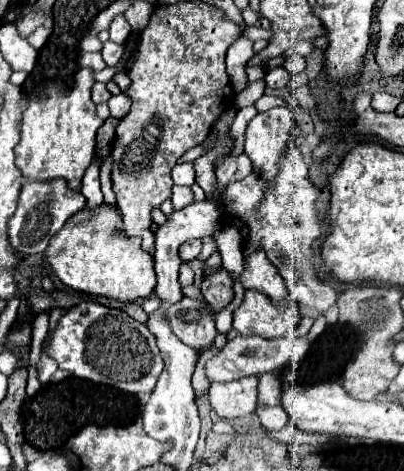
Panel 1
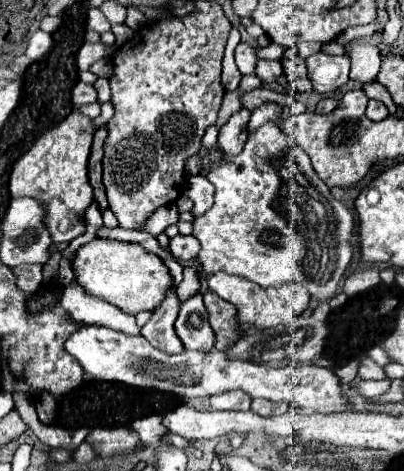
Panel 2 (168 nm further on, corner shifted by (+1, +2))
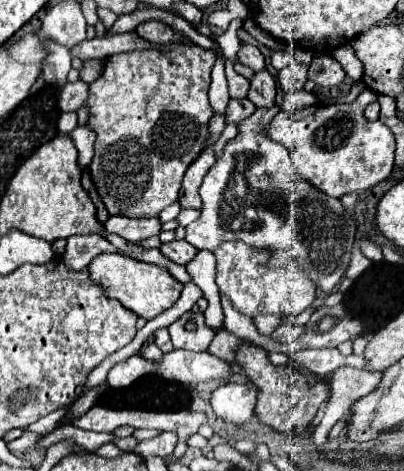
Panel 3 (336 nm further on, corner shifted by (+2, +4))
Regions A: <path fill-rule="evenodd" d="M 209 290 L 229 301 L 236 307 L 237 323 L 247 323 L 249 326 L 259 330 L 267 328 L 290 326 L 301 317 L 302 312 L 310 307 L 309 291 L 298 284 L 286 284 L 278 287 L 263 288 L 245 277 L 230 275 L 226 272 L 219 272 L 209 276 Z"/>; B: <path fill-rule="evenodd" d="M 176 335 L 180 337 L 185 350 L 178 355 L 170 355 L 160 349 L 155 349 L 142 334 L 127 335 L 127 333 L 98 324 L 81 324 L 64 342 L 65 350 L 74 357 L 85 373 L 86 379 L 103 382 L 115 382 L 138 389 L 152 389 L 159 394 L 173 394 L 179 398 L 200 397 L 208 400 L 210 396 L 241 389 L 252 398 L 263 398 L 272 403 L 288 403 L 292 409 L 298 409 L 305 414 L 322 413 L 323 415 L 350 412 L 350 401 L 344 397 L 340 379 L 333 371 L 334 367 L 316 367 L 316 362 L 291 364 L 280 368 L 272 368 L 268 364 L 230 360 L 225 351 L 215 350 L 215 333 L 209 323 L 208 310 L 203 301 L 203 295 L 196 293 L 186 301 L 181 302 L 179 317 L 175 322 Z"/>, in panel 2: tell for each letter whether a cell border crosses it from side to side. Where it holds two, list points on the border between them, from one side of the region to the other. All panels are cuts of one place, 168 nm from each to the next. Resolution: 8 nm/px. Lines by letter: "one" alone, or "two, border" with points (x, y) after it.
A: one
B: two, border (213, 349), (206, 352), (193, 349), (185, 350)

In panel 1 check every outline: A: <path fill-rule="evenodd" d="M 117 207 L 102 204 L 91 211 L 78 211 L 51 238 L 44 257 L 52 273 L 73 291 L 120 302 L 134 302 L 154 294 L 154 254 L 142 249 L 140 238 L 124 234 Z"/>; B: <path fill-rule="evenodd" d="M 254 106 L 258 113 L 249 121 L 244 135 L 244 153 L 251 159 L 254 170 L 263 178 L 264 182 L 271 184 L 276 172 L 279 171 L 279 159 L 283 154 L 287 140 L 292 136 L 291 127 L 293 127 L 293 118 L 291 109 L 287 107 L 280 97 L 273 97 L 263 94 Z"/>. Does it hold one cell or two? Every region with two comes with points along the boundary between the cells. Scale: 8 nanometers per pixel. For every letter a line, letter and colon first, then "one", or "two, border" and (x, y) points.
A: one
B: two, border (286, 107), (274, 106), (258, 112)

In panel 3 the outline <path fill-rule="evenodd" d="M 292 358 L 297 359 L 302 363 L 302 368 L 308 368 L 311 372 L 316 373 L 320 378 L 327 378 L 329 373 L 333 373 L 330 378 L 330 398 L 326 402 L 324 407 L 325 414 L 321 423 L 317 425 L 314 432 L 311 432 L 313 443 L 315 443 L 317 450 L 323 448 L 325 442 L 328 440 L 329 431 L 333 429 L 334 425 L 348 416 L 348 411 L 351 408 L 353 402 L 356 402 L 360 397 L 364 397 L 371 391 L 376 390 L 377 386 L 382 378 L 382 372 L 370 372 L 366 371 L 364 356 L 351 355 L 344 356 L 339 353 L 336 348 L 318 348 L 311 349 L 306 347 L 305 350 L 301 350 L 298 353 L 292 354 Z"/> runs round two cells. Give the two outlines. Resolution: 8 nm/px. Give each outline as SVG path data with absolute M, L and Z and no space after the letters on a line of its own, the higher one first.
M306 347L298 353L292 354L292 358L302 363L302 368L308 368L320 378L327 378L329 373L334 373L340 366L350 365L364 369L366 360L364 356L344 356L336 348L311 349Z
M350 365L340 366L330 378L330 398L324 407L325 414L321 423L311 432L317 450L323 448L328 440L329 431L334 425L348 416L353 402L376 390L382 372L370 372Z

